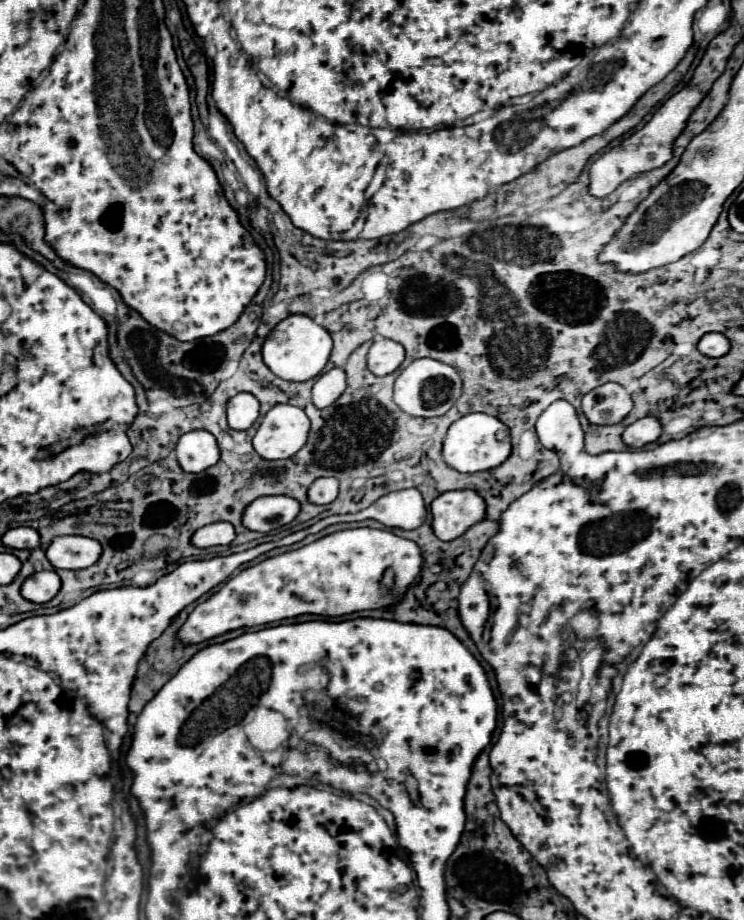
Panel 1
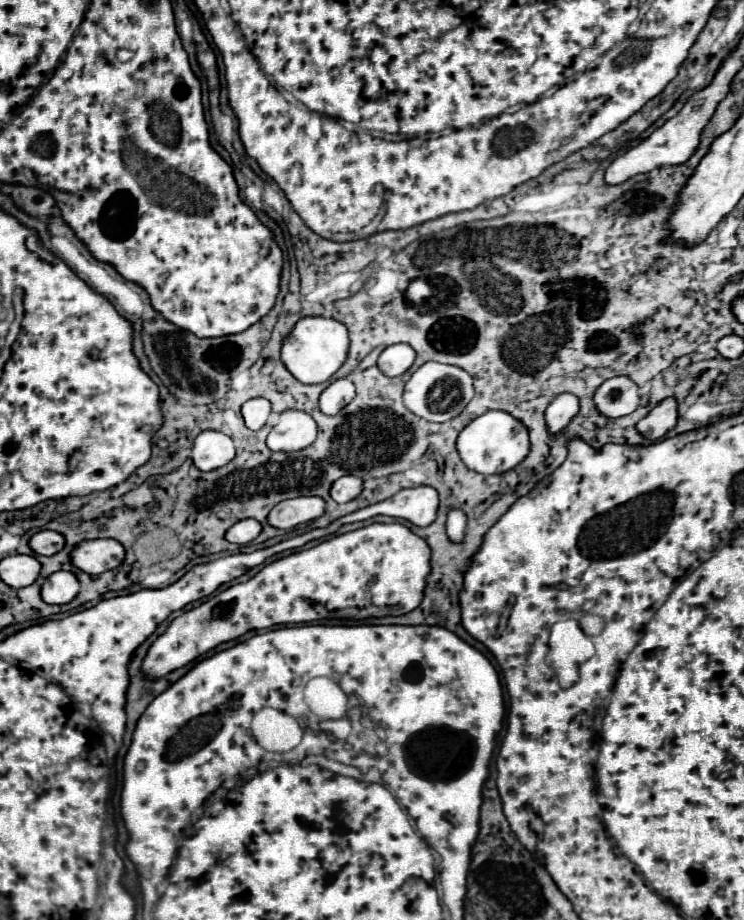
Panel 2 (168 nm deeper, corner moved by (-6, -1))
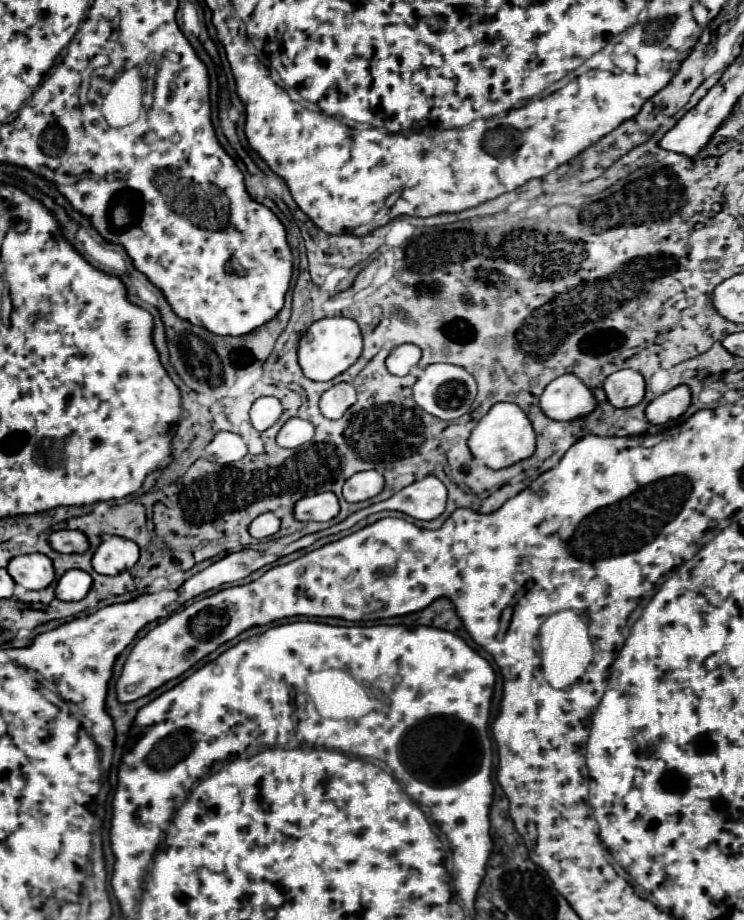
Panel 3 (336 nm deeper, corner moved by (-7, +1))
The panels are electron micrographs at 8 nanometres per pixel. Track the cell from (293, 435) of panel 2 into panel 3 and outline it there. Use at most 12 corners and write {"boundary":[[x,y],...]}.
{"boundary":[[292,417],[282,425],[280,447],[300,447],[314,437],[314,425]]}

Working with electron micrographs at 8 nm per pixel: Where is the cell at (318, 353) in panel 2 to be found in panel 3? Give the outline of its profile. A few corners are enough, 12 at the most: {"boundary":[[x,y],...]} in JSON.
{"boundary":[[314,321],[298,343],[298,365],[330,381],[362,353],[358,323]]}

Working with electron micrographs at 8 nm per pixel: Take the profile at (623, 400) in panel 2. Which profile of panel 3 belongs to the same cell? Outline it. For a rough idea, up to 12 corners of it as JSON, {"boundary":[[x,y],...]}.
{"boundary":[[632,369],[606,377],[612,407],[634,407],[644,399],[644,377]]}

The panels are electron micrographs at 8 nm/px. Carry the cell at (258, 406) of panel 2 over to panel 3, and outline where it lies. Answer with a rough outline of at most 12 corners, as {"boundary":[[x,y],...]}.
{"boundary":[[260,397],[250,409],[258,431],[272,427],[282,415],[276,397]]}

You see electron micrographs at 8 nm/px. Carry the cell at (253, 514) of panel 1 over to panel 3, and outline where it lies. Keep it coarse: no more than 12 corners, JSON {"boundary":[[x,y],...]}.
{"boundary":[[334,493],[302,497],[294,505],[298,521],[330,521],[340,511]]}

